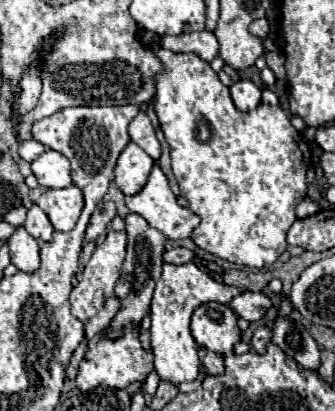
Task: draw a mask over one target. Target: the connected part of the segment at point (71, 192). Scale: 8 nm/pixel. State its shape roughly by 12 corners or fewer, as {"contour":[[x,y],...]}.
{"contour":[[74,184],[46,190],[38,206],[56,230],[68,232],[82,212],[82,190]]}

